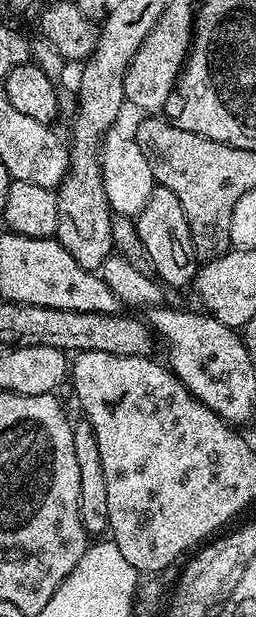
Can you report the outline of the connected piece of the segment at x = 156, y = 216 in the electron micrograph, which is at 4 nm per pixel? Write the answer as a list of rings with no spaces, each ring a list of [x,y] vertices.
[[[154,185],[147,204],[143,204],[143,208],[135,216],[135,225],[137,227],[137,237],[141,240],[144,257],[146,259],[149,257],[153,261],[154,268],[157,269],[155,271],[156,277],[167,286],[168,284],[171,286],[185,286],[188,282],[190,285],[194,281],[199,266],[195,261],[193,252],[191,228],[187,216],[183,212],[183,204],[179,202],[179,196],[175,196],[175,192],[171,192],[171,188]]]

